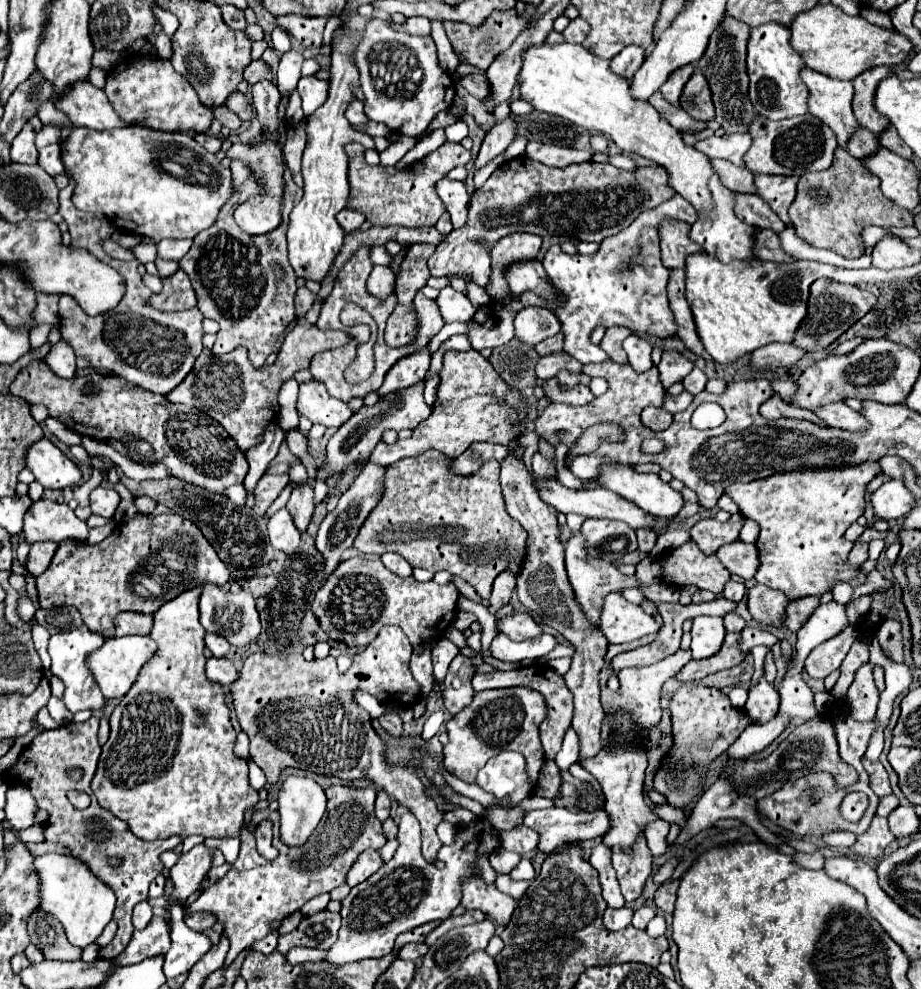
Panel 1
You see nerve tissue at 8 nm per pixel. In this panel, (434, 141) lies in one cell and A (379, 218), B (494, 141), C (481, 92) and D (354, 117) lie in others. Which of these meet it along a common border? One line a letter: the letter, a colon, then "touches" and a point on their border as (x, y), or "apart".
A: touches (420, 158)
B: apart
C: apart
D: apart

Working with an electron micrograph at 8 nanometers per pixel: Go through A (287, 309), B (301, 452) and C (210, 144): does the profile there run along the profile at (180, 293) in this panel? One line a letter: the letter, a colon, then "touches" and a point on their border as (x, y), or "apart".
A: touches (190, 283)
B: apart
C: apart

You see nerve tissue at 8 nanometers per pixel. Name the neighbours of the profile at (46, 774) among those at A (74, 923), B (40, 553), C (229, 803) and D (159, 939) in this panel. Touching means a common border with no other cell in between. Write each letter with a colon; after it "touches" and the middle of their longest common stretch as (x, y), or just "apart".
A: touches (100, 881)
B: apart
C: touches (119, 817)
D: touches (126, 945)

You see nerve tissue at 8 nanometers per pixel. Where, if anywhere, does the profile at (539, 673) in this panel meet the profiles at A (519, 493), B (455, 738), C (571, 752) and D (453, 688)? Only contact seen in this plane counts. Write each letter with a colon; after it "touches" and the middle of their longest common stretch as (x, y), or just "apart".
A: touches (573, 698)
B: touches (545, 708)
C: touches (562, 742)
D: touches (472, 684)

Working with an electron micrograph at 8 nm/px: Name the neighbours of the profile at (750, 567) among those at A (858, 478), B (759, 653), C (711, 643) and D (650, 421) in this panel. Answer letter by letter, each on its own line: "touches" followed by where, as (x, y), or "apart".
A: touches (758, 559)
B: apart
C: apart
D: apart

